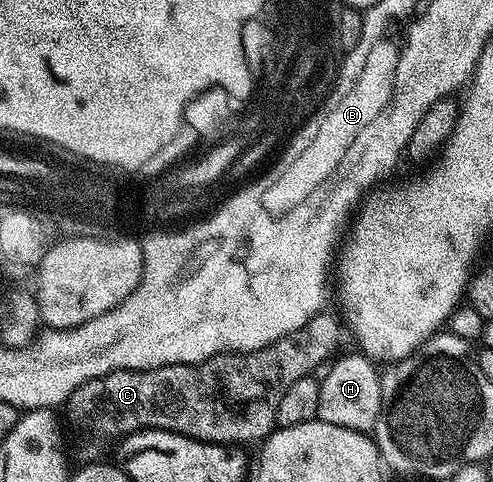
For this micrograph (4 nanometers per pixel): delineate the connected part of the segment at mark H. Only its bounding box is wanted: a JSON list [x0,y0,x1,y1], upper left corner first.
[317,352,384,432]

